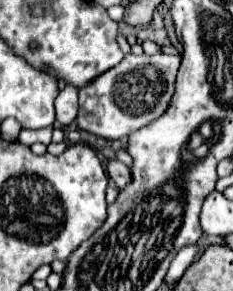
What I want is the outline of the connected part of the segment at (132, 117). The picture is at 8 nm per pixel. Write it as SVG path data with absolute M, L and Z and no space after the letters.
M124 56L118 66L110 68L106 74L98 76L94 82L80 90L80 112L76 118L80 130L108 140L118 140L160 118L174 94L178 66L180 56Z

